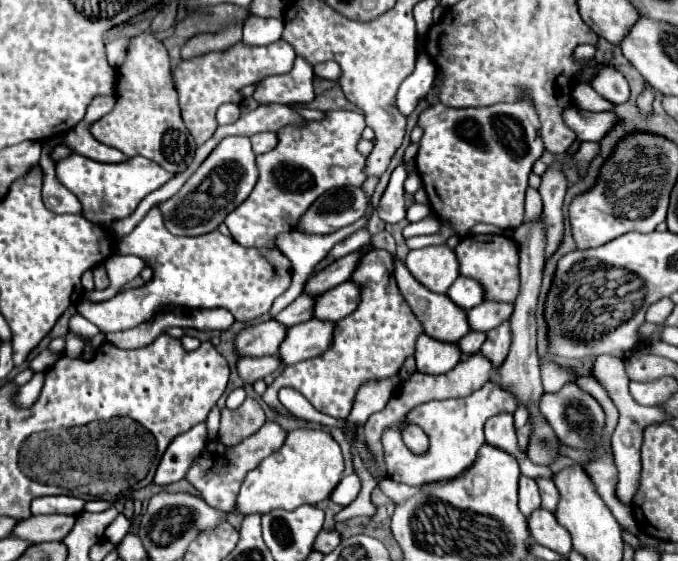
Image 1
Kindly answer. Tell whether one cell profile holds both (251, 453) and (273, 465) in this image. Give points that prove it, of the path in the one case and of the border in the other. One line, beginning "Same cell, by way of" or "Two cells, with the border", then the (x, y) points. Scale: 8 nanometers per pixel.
Two cells, with the border (237, 493), (250, 468), (258, 466), (264, 458), (271, 456), (272, 452), (276, 452), (278, 448), (281, 448), (284, 440), (286, 440), (287, 433)

